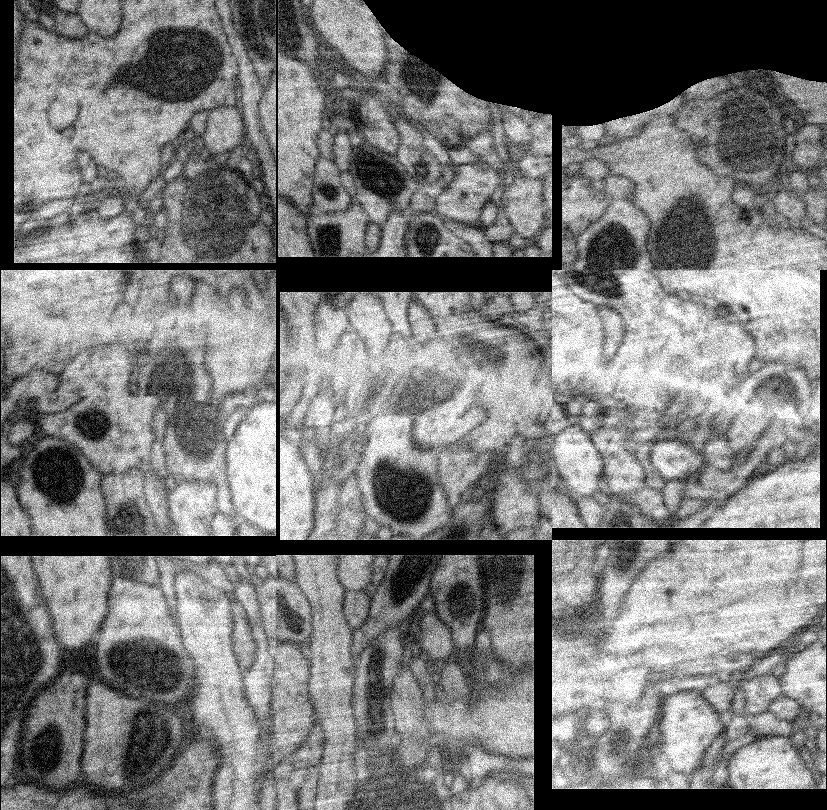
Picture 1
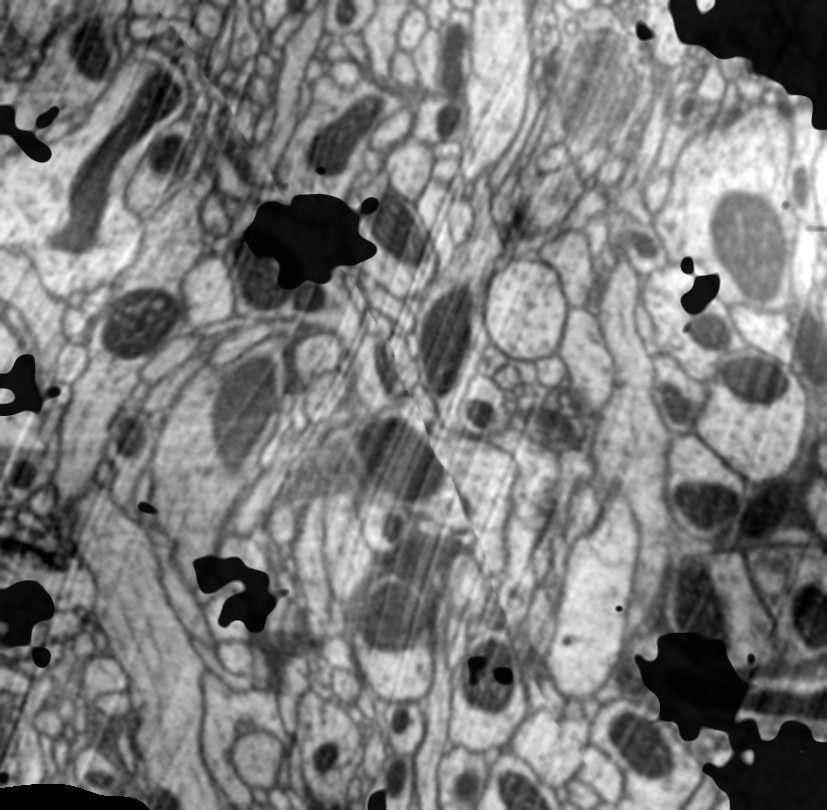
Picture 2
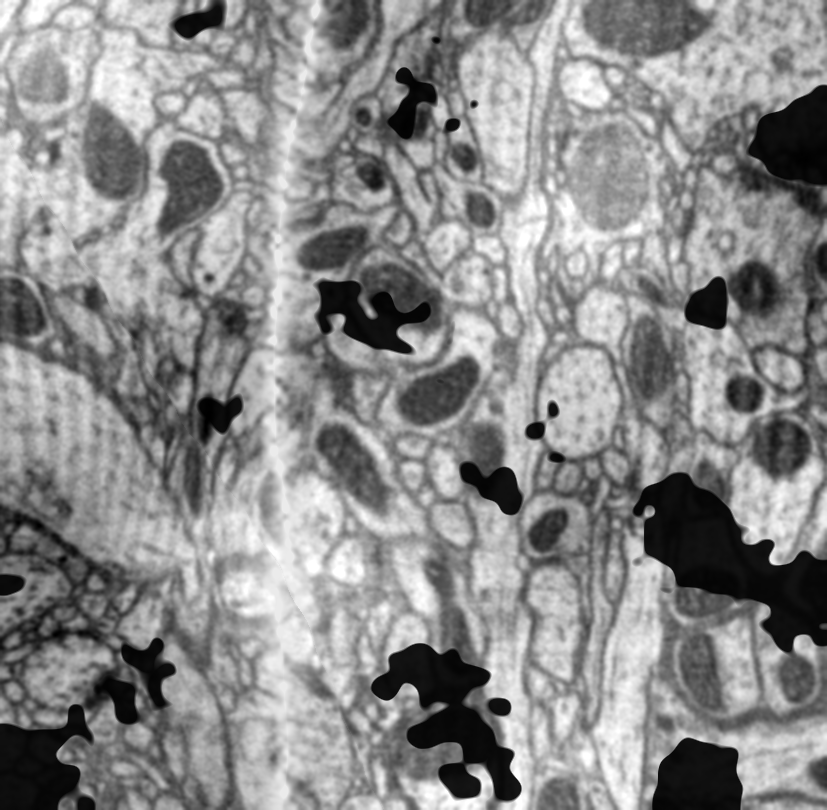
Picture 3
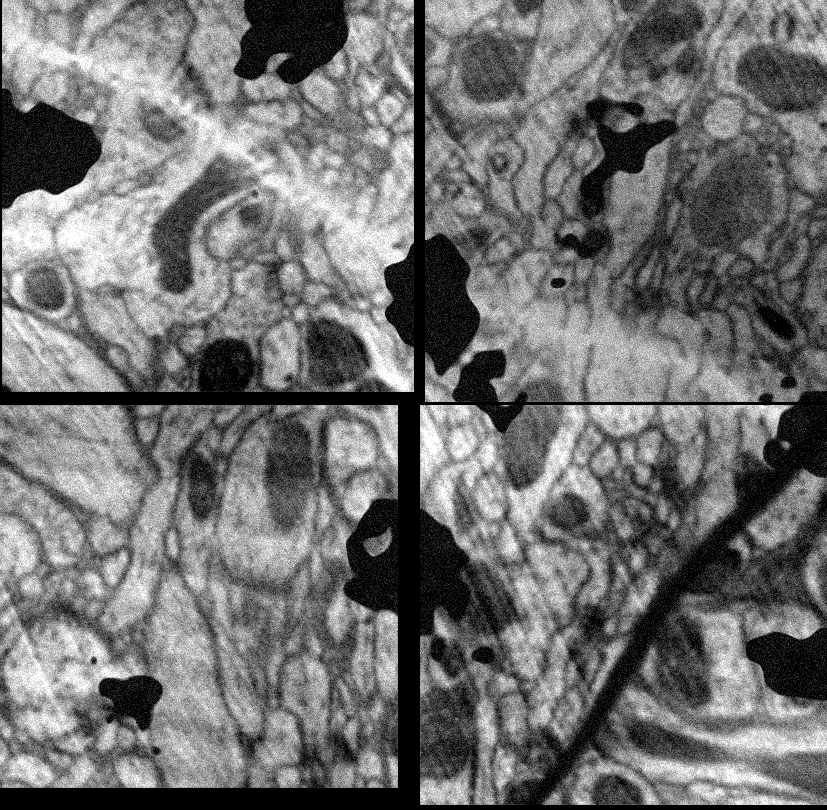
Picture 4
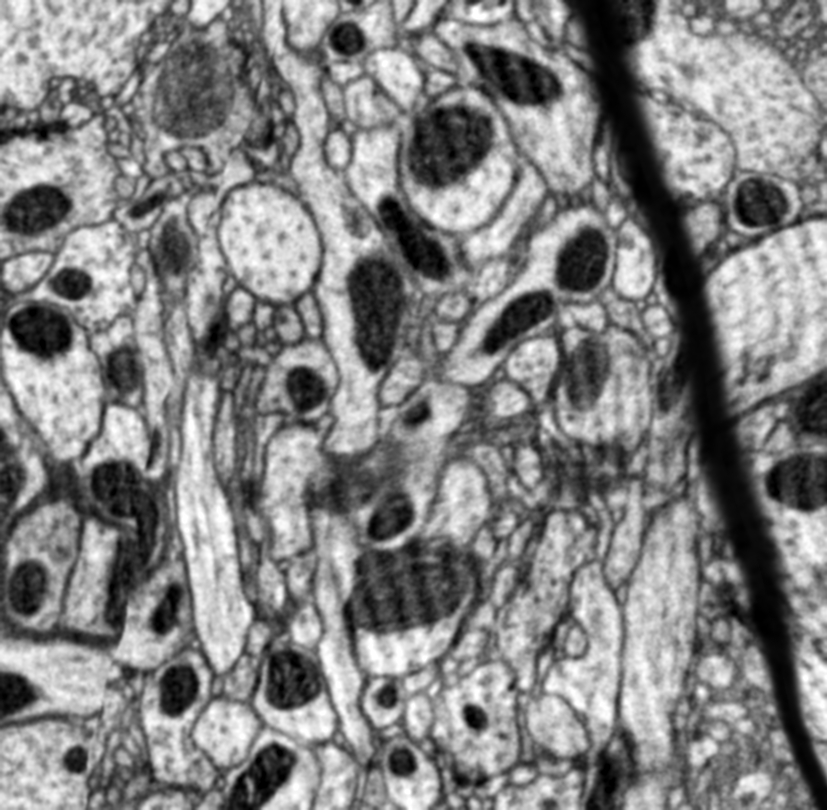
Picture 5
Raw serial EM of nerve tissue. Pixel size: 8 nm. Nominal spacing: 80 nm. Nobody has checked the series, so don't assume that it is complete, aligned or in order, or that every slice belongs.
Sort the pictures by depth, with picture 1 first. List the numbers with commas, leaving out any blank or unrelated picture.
1, 3, 5, 4, 2

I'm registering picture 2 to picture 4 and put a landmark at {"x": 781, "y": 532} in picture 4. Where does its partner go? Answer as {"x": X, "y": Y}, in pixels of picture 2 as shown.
{"x": 768, "y": 475}

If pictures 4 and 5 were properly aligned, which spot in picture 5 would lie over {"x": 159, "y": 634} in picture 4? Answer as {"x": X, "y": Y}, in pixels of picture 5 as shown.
{"x": 692, "y": 522}

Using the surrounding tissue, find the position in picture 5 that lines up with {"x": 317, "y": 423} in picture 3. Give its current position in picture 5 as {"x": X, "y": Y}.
{"x": 545, "y": 294}

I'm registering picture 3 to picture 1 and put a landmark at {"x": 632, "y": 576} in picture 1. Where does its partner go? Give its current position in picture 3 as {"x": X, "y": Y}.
{"x": 190, "y": 500}

